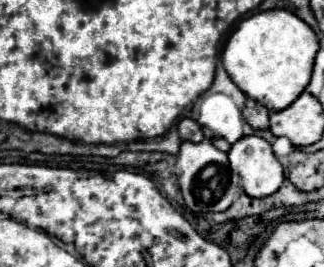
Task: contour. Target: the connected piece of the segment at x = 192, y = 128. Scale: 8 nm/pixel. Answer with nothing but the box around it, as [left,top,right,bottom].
[177,119,205,143]

